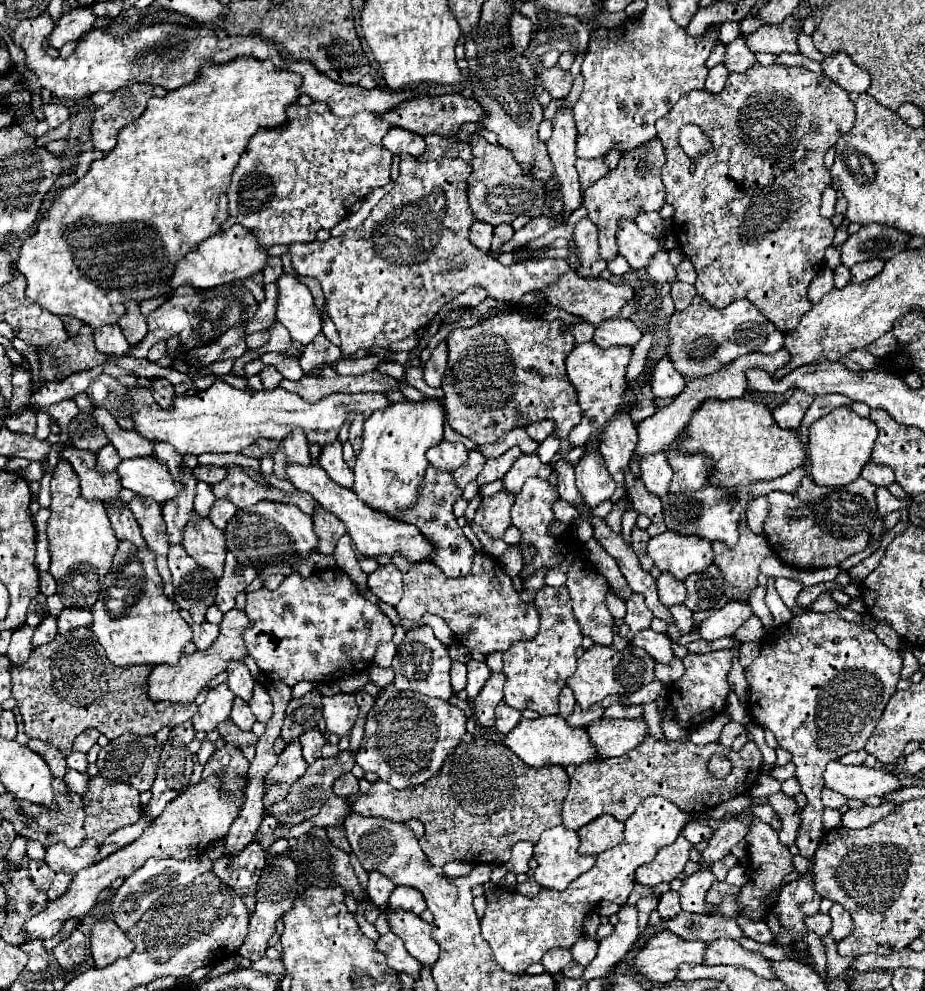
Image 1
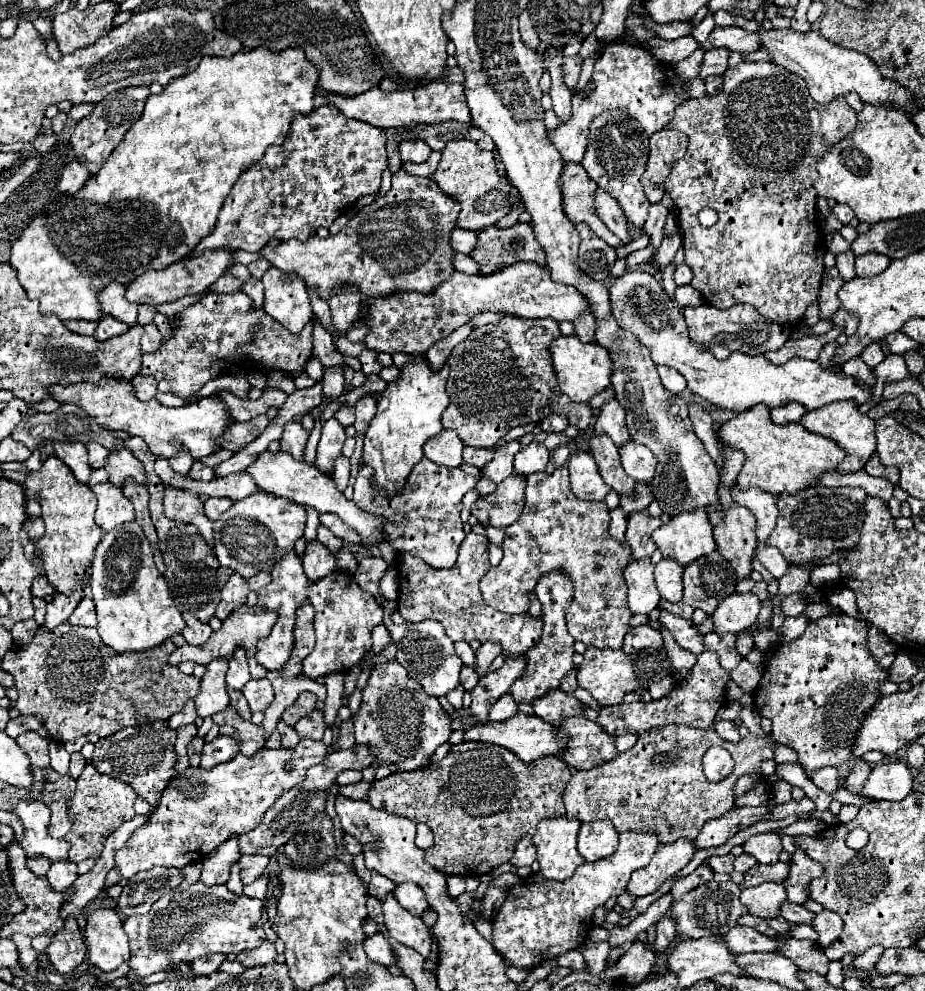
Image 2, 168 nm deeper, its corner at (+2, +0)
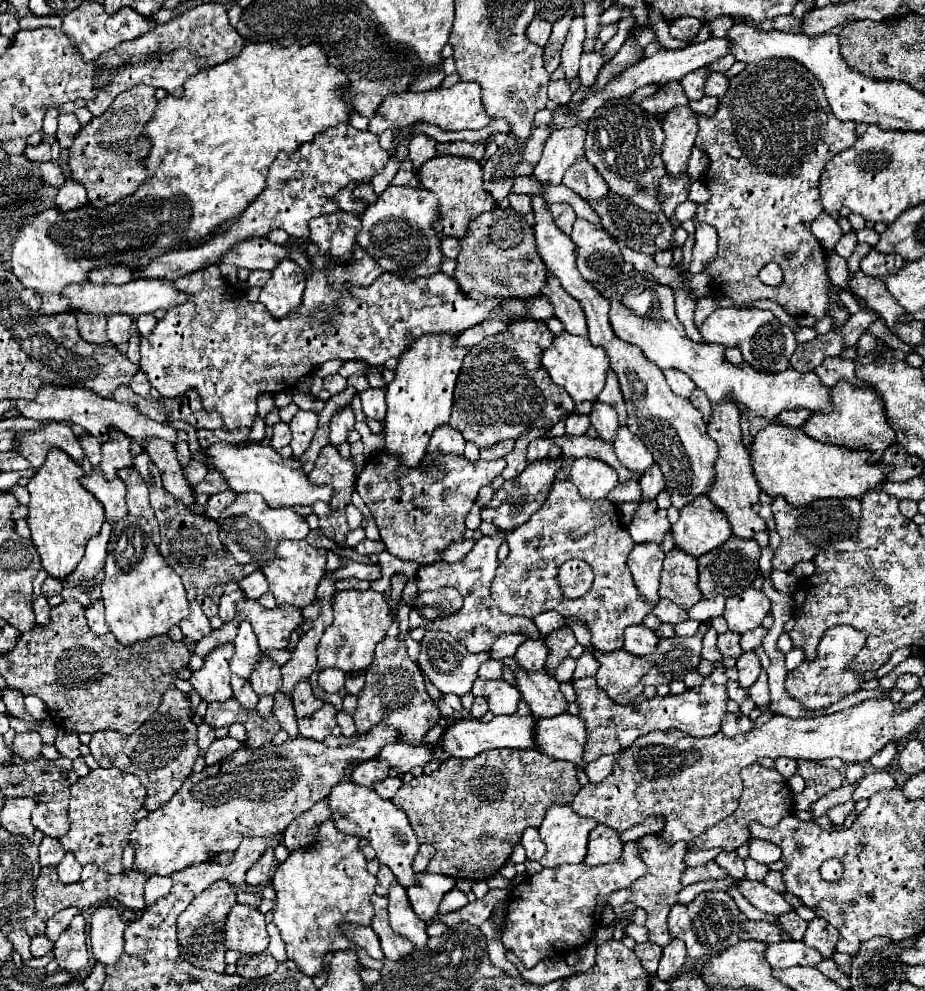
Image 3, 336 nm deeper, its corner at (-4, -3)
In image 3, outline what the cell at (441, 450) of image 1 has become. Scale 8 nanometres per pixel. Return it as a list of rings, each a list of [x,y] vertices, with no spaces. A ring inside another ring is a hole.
[[[442,425],[438,427],[432,437],[430,437],[430,445],[428,451],[440,451],[440,453],[464,453],[464,437],[462,433],[458,433],[456,429],[452,429],[450,425]]]

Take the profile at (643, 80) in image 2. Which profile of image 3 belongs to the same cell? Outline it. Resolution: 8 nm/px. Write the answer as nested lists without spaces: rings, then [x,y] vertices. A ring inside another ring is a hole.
[[[558,129],[550,133],[544,143],[542,159],[538,161],[534,175],[546,185],[560,185],[566,169],[584,157],[586,129]]]

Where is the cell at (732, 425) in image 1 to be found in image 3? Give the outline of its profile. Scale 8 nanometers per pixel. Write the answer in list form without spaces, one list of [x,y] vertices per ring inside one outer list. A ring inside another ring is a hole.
[[[772,423],[752,443],[752,465],[758,485],[770,497],[786,497],[790,505],[808,505],[816,499],[860,497],[886,481],[890,473],[884,463],[868,463],[870,453],[850,451],[810,439],[802,429]]]

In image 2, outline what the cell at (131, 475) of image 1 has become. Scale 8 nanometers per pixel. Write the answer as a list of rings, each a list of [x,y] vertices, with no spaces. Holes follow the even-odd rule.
[[[120,448],[120,450],[112,450],[110,456],[108,456],[108,462],[104,466],[104,470],[108,472],[110,476],[110,482],[114,486],[124,486],[124,482],[128,478],[132,478],[136,484],[142,484],[146,486],[146,470],[142,466],[142,462],[138,458],[132,456],[130,450],[126,448]]]

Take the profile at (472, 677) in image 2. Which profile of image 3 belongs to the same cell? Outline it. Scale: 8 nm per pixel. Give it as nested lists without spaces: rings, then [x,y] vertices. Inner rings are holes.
[[[477,678],[472,690],[474,697],[486,697],[488,709],[495,715],[512,715],[516,713],[520,693],[516,687],[508,685],[504,679],[488,680]]]

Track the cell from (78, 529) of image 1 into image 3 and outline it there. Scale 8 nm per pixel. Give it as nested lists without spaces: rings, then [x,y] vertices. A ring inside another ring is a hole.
[[[52,447],[44,465],[36,471],[26,487],[30,493],[26,523],[30,527],[32,541],[42,557],[42,567],[56,579],[64,579],[76,569],[78,561],[84,555],[88,539],[94,537],[104,523],[102,505],[80,485],[82,473],[82,467],[74,459],[70,459],[68,453]]]

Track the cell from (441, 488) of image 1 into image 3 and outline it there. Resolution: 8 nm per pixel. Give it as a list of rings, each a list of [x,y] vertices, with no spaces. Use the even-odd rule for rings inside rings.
[[[380,451],[366,459],[366,467],[358,477],[356,491],[374,515],[380,537],[398,559],[432,565],[440,561],[440,553],[460,539],[464,539],[464,517],[474,505],[478,491],[492,483],[506,467],[504,459],[470,463],[464,455],[454,453],[426,453],[418,469],[406,469],[398,457]]]

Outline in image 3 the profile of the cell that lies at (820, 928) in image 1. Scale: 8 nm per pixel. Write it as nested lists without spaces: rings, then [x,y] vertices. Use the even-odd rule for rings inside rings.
[[[742,879],[738,883],[738,891],[760,911],[772,913],[772,915],[782,915],[794,911],[782,897],[782,893],[776,893],[774,889],[766,887],[762,881],[748,881]]]

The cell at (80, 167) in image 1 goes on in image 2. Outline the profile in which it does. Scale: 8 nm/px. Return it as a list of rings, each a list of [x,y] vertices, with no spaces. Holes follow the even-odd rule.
[[[74,158],[70,164],[66,164],[62,178],[60,178],[60,184],[58,184],[58,190],[62,194],[74,194],[82,188],[82,184],[88,180],[88,176],[90,176],[88,168]]]

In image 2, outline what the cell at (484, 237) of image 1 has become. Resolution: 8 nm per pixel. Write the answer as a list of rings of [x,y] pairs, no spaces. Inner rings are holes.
[[[464,228],[452,230],[452,236],[450,236],[452,248],[454,248],[456,252],[470,254],[470,252],[476,248],[476,234],[478,234],[478,232],[474,232],[474,230],[464,230]]]

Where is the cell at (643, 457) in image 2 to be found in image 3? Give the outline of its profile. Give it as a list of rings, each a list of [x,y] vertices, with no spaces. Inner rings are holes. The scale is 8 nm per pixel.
[[[626,425],[618,427],[618,433],[614,437],[614,451],[620,463],[636,473],[644,473],[654,463],[648,447],[638,437],[634,437],[634,433],[630,433]]]

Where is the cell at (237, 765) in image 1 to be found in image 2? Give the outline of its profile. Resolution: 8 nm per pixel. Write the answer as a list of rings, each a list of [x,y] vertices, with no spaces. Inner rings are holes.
[[[218,736],[212,742],[204,744],[200,768],[210,770],[210,768],[214,768],[214,766],[218,766],[222,762],[232,760],[236,754],[238,754],[238,742],[234,738],[230,738],[230,736]]]

